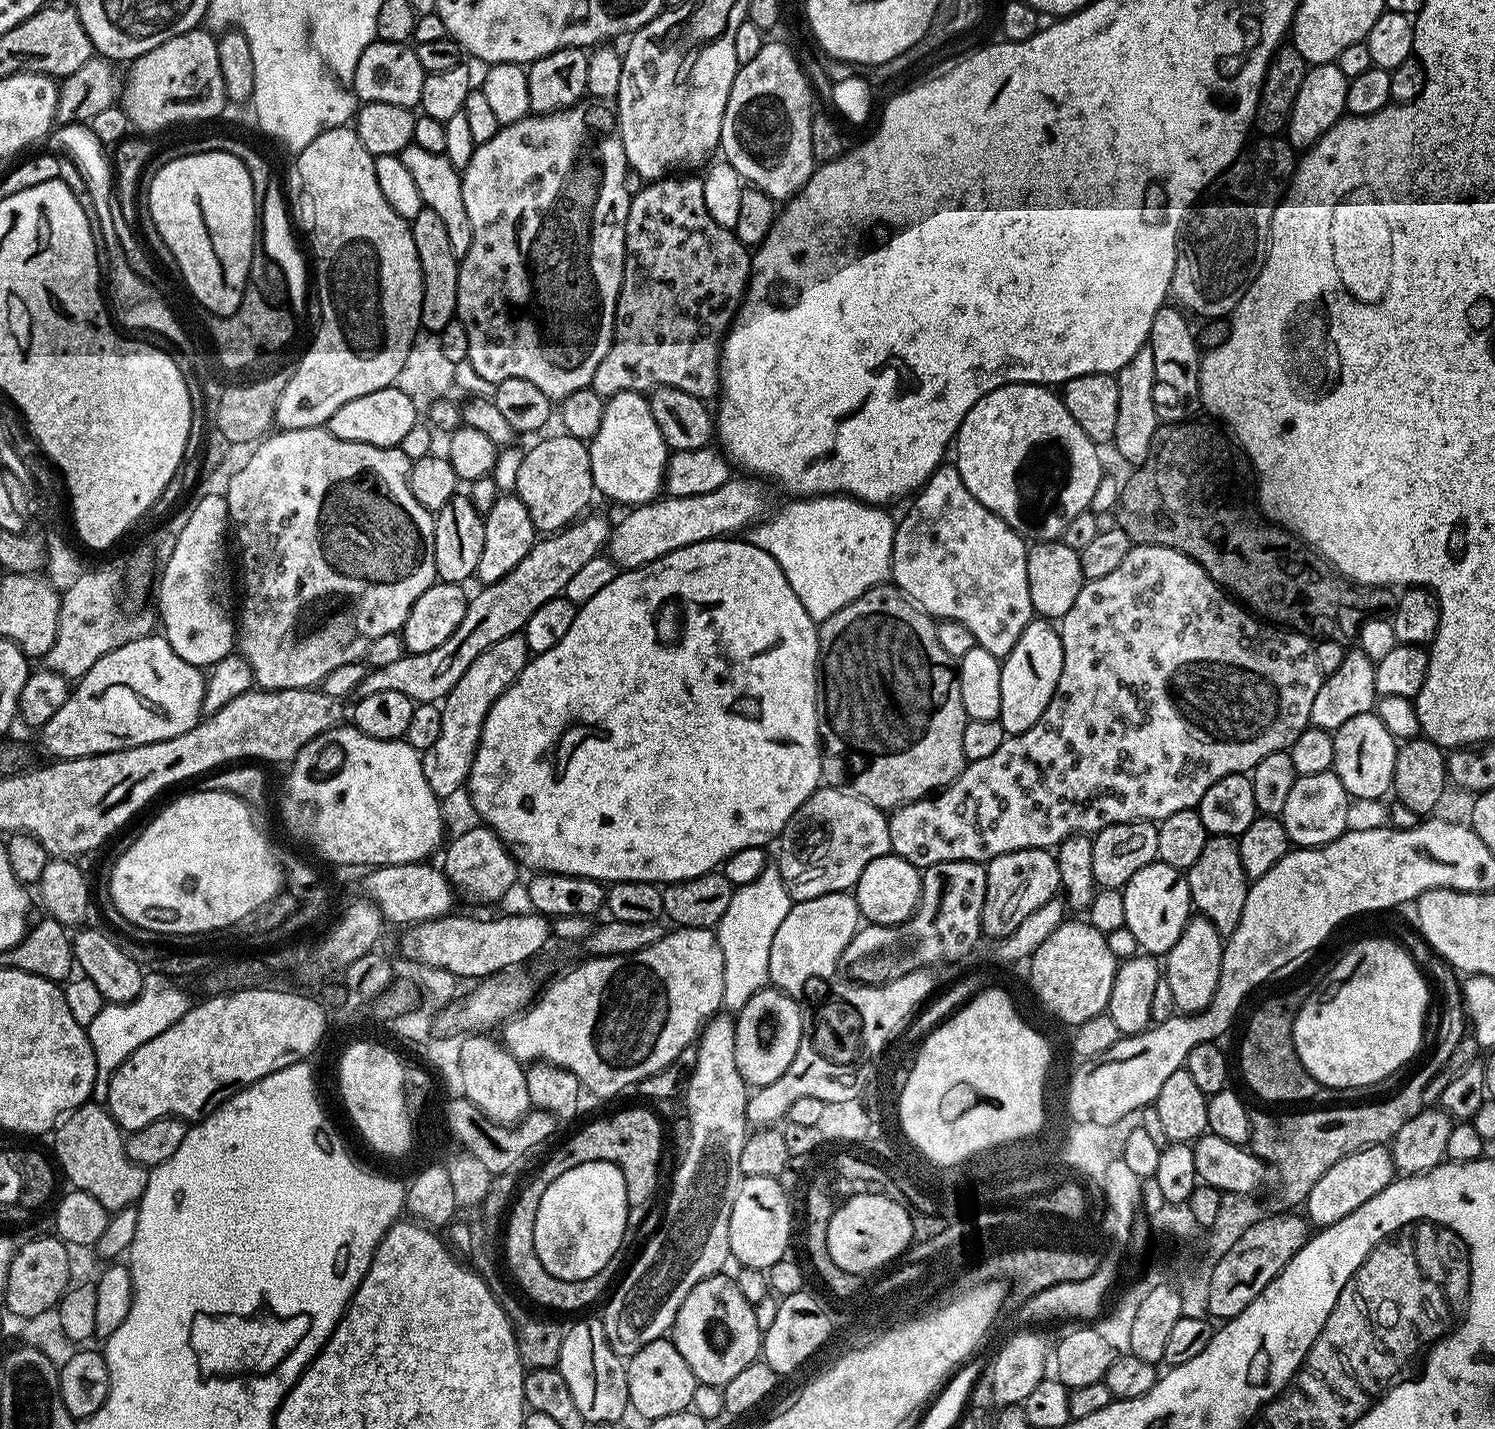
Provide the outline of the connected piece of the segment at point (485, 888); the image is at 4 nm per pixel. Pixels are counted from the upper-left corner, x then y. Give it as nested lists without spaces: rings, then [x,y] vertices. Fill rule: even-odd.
[[[487,826],[479,827],[468,828],[458,833],[452,841],[447,841],[448,857],[442,863],[442,871],[459,895],[461,892],[468,900],[492,904],[515,886],[518,861],[512,857],[507,844],[498,838],[496,832]]]

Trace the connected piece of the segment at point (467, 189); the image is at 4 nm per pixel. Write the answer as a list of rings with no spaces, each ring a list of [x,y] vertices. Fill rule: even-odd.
[[[563,48],[562,50],[554,50],[554,54],[546,54],[546,58],[538,58],[533,64],[527,65],[528,85],[530,86],[530,106],[532,112],[522,117],[518,122],[503,125],[498,134],[494,134],[494,138],[490,138],[490,142],[476,145],[474,154],[470,158],[470,162],[462,169],[460,181],[462,182],[462,202],[466,205],[466,214],[470,217],[470,230],[472,237],[470,238],[470,250],[466,250],[464,256],[459,257],[460,269],[458,270],[458,298],[456,299],[456,316],[466,326],[466,338],[470,338],[470,350],[468,351],[467,363],[472,364],[473,373],[476,376],[486,378],[486,382],[497,385],[502,383],[506,378],[526,378],[526,382],[534,382],[534,386],[538,386],[538,390],[542,390],[542,394],[546,394],[549,400],[559,402],[564,400],[570,394],[574,394],[574,390],[582,390],[589,387],[594,378],[594,370],[598,370],[598,362],[602,362],[602,358],[606,358],[606,354],[612,345],[612,333],[616,331],[616,299],[620,293],[620,283],[624,280],[624,231],[626,230],[626,218],[628,217],[628,202],[630,199],[630,191],[628,192],[628,176],[630,177],[630,169],[628,159],[624,153],[622,146],[622,138],[620,137],[620,129],[616,123],[615,111],[607,103],[604,102],[588,102],[592,104],[576,104],[580,99],[585,99],[588,87],[586,86],[586,70],[588,69],[588,52],[582,48]]]

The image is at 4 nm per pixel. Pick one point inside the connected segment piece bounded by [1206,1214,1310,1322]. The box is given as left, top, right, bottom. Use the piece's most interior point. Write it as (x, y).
(1266, 1248)

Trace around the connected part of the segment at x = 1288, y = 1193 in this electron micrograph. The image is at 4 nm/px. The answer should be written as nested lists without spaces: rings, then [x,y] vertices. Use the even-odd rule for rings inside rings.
[[[1432,956],[1427,971],[1437,972],[1438,980],[1444,994],[1442,1016],[1438,1026],[1440,1038],[1436,1049],[1432,1052],[1428,1064],[1424,1064],[1408,1080],[1408,1085],[1397,1096],[1384,1100],[1381,1104],[1356,1104],[1353,1108],[1320,1108],[1317,1112],[1296,1112],[1293,1116],[1271,1116],[1268,1112],[1251,1113],[1252,1139],[1251,1151],[1257,1159],[1262,1160],[1280,1175],[1280,1193],[1278,1199],[1287,1204],[1303,1205],[1307,1201],[1310,1190],[1314,1190],[1314,1182],[1334,1166],[1344,1156],[1354,1154],[1358,1150],[1368,1148],[1372,1144],[1387,1145],[1426,1106],[1424,1095],[1430,1092],[1430,1085],[1436,1075],[1446,1068],[1454,1049],[1468,1032],[1467,1012],[1464,1011],[1463,989],[1455,972],[1447,961]]]

